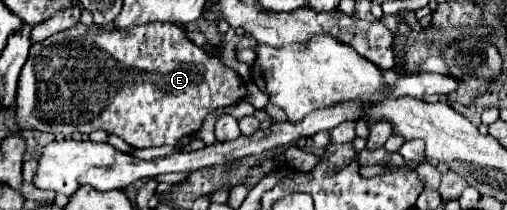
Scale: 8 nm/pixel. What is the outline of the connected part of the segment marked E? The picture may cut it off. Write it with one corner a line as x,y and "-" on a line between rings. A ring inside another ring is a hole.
148,23
148,25
138,25
126,31
116,29
114,25
106,25
106,27
98,27
98,25
76,25
74,29
56,33
52,37
48,37
46,41
40,41
36,45
30,47
30,57
26,61
26,65
22,67
20,73
20,81
18,81
18,93
16,93
16,117
20,123
20,129
40,129
40,131
52,131
52,133
62,133
64,137
70,137
72,133
92,133
96,129
104,129
108,133
114,133
118,137
122,137
128,145
132,147
160,147
160,145
178,145
182,141
182,137
188,135
196,135
200,125
204,123
206,115
212,113
218,107
228,107
234,105
238,101
242,101
246,97
246,85
242,81
242,77
228,65
224,65
224,61
218,55
210,55
208,51
196,47
180,27
172,25
172,23

